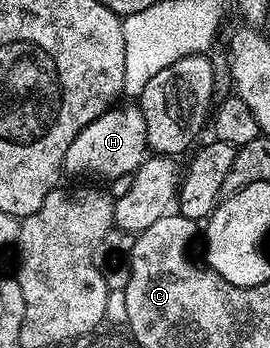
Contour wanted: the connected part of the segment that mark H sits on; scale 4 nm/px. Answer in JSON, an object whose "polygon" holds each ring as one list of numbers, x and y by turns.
{"polygon":[[120,103,111,109,107,109,102,115,98,115,98,119,94,119,94,123,90,123,86,127,82,127,82,131,78,131,74,143,70,143,70,147,66,147,63,172,67,176,69,173,70,176,76,177,72,179,80,179,83,178,80,177,83,173,93,173,96,177,111,179,127,173,135,174,149,152,149,148,146,139,146,119,142,115,140,106,136,103,128,104,132,105]]}

